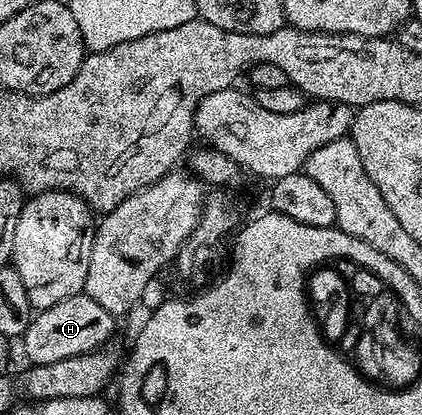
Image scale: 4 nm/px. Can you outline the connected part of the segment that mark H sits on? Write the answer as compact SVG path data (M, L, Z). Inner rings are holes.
M83 292L68 300L60 300L60 304L52 304L52 308L37 311L20 339L20 345L26 353L27 363L36 366L56 364L56 360L68 360L72 356L102 349L113 339L110 337L114 334L114 322L115 315L100 308L96 300L92 300Z

